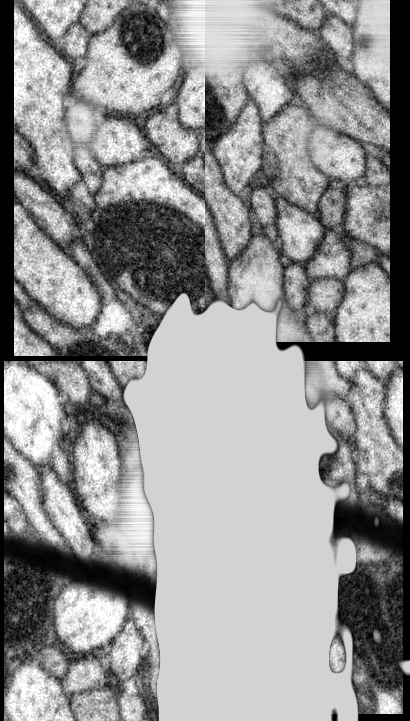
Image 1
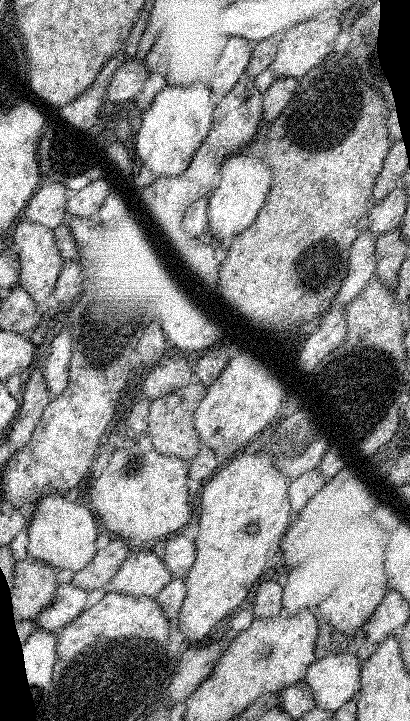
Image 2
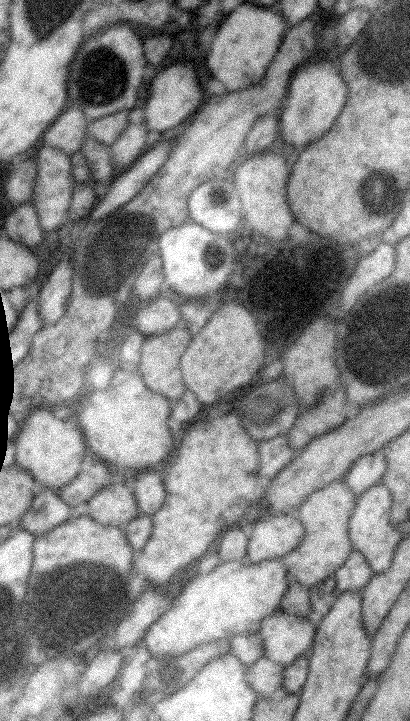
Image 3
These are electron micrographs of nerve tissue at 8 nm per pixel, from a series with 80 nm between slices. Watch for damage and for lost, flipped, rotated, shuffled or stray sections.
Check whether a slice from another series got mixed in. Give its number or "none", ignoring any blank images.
none

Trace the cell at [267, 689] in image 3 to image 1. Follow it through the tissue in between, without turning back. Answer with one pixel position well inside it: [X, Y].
[323, 295]

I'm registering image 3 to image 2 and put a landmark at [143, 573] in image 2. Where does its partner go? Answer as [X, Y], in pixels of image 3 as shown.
[124, 501]

